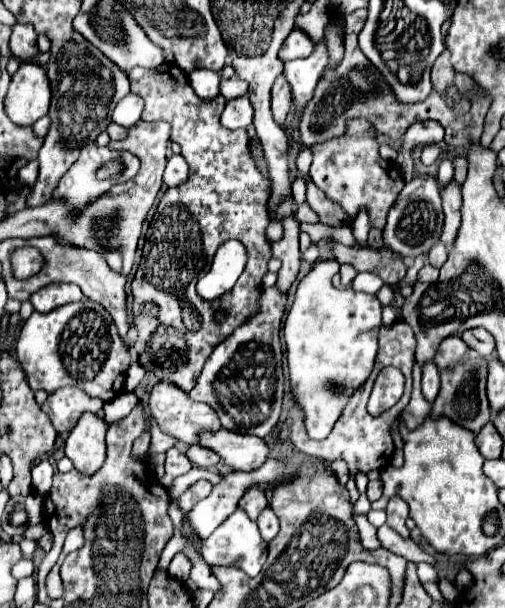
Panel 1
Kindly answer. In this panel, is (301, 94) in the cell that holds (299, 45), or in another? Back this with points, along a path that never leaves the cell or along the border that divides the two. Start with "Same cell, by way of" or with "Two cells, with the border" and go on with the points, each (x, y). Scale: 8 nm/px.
Two cells, with the border (284, 62), (294, 61), (295, 59), (302, 59), (308, 57), (313, 52), (314, 44)

